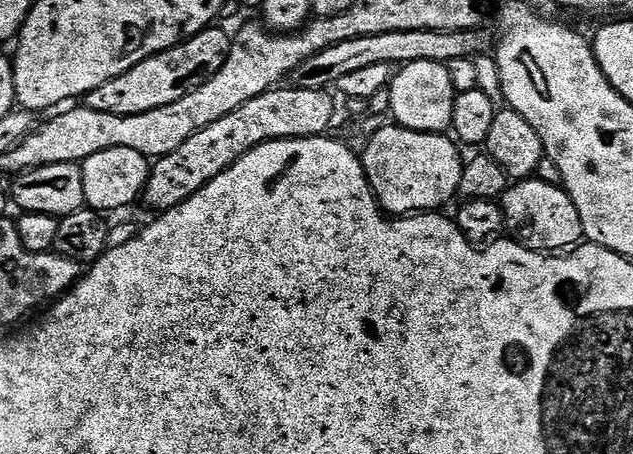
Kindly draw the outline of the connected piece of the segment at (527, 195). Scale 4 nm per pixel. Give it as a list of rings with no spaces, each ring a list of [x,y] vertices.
[[[538,179],[521,181],[508,188],[501,198],[501,204],[507,220],[507,233],[526,249],[567,251],[584,240],[581,215],[577,215],[573,199],[560,186]]]

